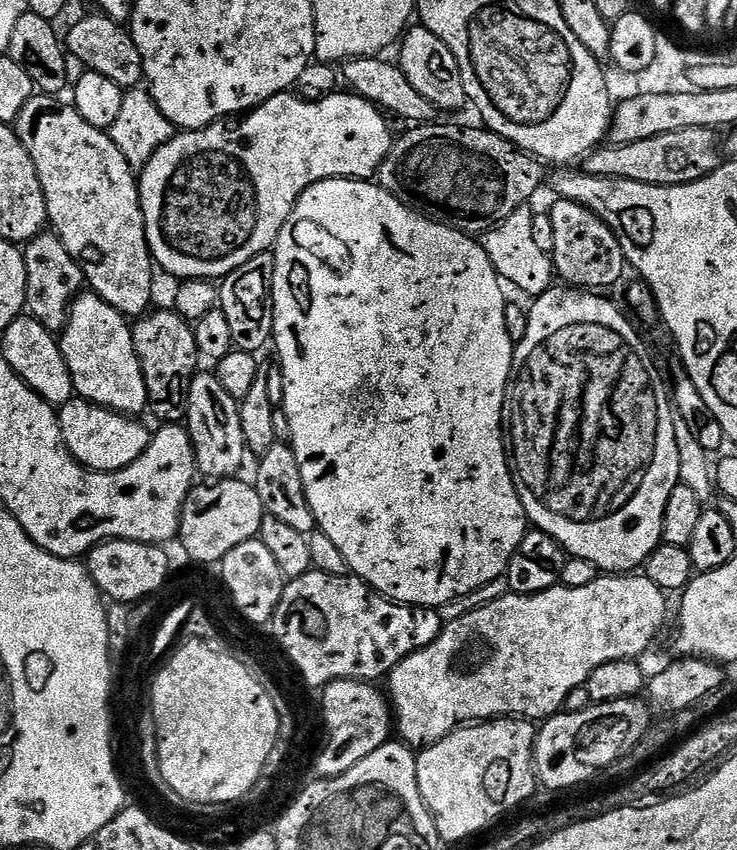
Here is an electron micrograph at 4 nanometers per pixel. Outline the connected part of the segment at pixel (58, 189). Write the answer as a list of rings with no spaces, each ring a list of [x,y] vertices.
[[[47,94],[33,96],[30,102],[26,102],[26,106],[22,106],[14,131],[22,146],[26,146],[36,167],[38,182],[46,198],[48,224],[60,237],[70,257],[81,267],[87,287],[110,306],[114,306],[114,310],[121,312],[125,318],[139,318],[153,307],[154,261],[148,249],[144,215],[140,209],[137,173],[126,162],[126,158],[122,158],[122,150],[114,146],[105,129],[90,126],[71,103],[63,104],[62,101]]]

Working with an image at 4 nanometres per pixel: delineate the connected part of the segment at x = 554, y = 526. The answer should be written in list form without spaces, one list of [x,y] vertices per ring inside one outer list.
[[[553,286],[548,292],[535,297],[527,309],[528,325],[526,334],[515,345],[512,353],[512,373],[508,379],[506,412],[510,417],[510,456],[514,461],[512,481],[516,484],[518,498],[522,502],[529,521],[539,531],[550,534],[564,547],[569,557],[577,556],[593,564],[604,574],[632,574],[643,569],[644,563],[654,554],[654,550],[664,539],[662,522],[666,514],[666,502],[674,486],[681,484],[679,476],[678,442],[675,432],[678,427],[674,415],[674,404],[669,389],[664,389],[664,380],[656,369],[656,360],[650,349],[644,345],[636,328],[607,300],[607,295],[592,290],[581,290],[571,286]]]

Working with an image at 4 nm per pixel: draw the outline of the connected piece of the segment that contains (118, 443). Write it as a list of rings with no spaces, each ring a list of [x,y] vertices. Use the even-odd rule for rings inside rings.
[[[73,398],[68,403],[59,405],[58,415],[60,417],[62,438],[66,442],[70,454],[79,464],[83,464],[86,468],[91,468],[94,472],[117,472],[122,470],[126,466],[133,464],[148,449],[150,432],[147,432],[139,424],[139,419],[125,416],[123,412],[112,412],[108,408],[99,408],[88,400]]]

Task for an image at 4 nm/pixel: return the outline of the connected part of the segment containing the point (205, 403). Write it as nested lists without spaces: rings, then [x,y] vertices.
[[[197,371],[192,380],[188,395],[188,414],[186,417],[188,437],[196,449],[196,471],[209,481],[226,480],[237,475],[244,464],[246,449],[242,434],[240,401],[226,394],[222,382],[218,382],[215,371]]]

